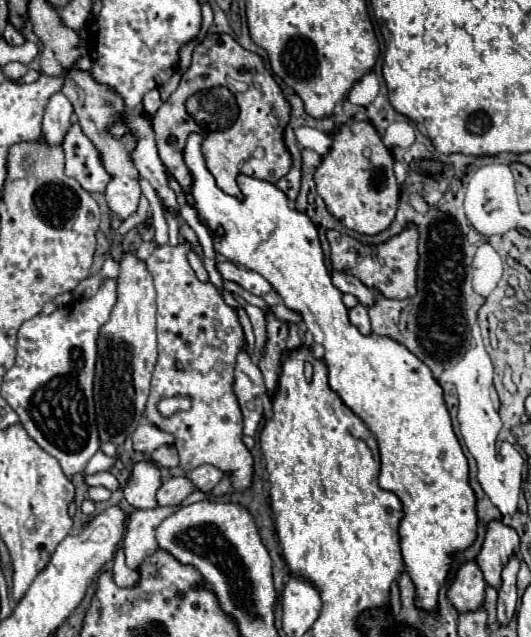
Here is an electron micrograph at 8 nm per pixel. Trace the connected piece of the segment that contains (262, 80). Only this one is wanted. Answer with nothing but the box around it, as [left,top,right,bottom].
[151,33,291,205]

